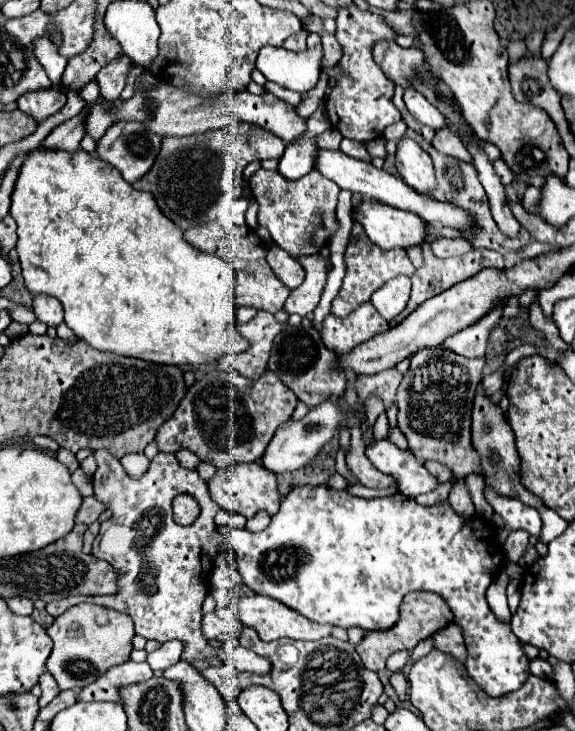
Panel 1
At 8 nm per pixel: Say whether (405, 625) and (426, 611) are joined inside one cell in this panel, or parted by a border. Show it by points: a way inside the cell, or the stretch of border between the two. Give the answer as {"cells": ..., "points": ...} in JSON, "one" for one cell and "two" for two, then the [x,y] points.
{"cells":"one","points":[[417,617]]}

